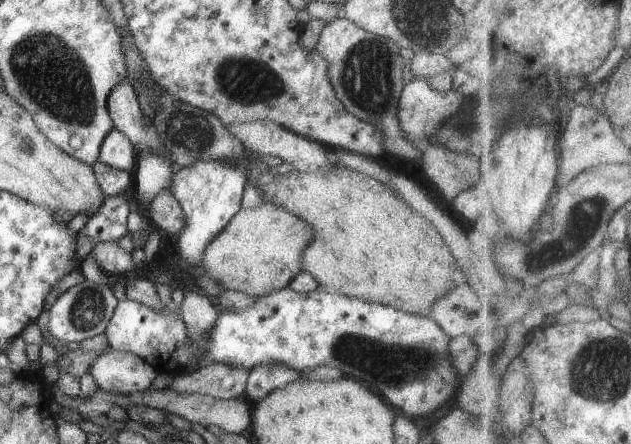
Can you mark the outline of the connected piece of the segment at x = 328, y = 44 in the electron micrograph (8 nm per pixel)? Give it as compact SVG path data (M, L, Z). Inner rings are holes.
M340 17L324 26L315 49L328 61L330 81L346 111L375 125L384 134L388 153L400 159L420 159L421 151L405 138L398 121L399 99L405 86L402 72L407 61L400 56L396 44Z

